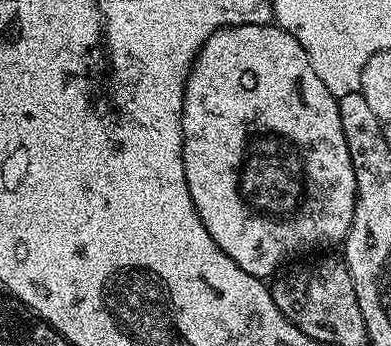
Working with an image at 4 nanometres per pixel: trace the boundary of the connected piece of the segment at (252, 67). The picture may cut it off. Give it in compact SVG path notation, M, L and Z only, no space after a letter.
M236 24L232 28L221 27L201 46L191 64L191 72L183 86L183 165L185 178L189 186L189 194L193 198L193 206L205 226L209 230L209 238L245 270L245 274L253 274L260 278L271 278L280 271L286 260L299 256L302 252L311 252L314 248L327 248L330 244L342 245L347 239L353 210L355 209L355 175L353 162L349 158L349 146L345 146L345 134L341 130L341 114L336 96L317 78L317 70L313 70L313 62L305 54L301 42L293 38L285 29L270 24Z

